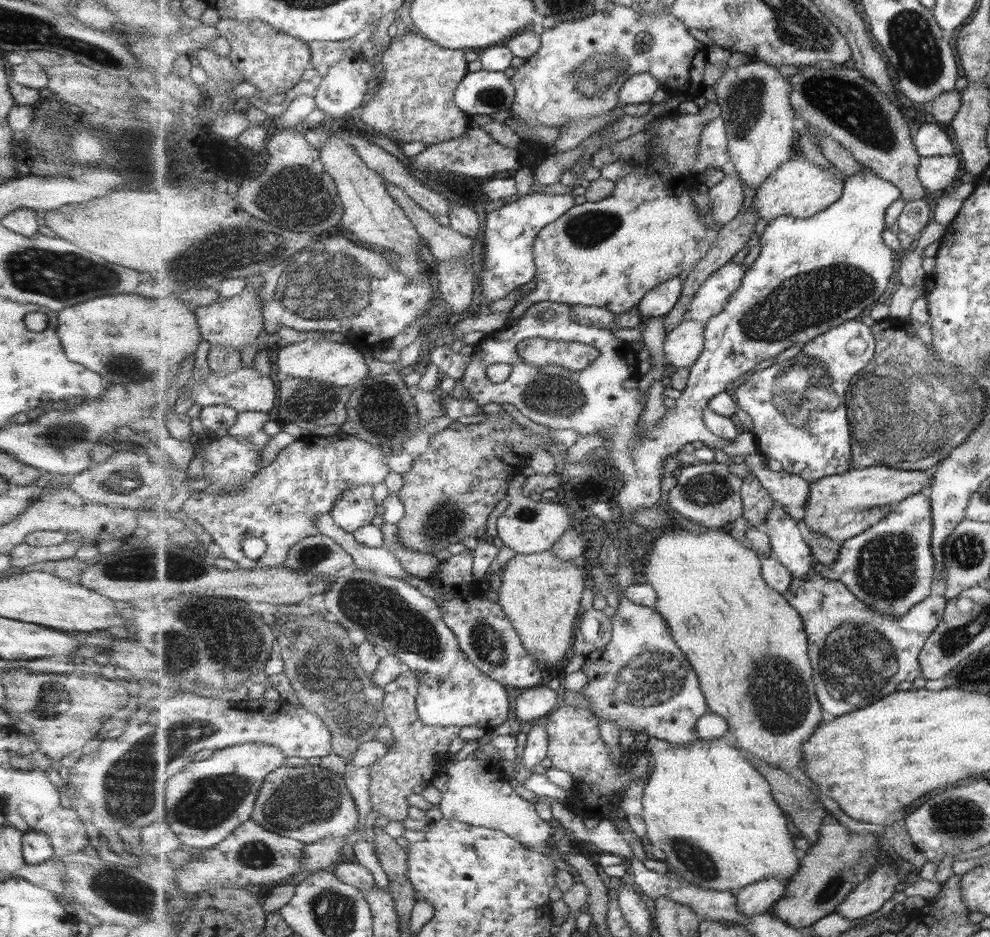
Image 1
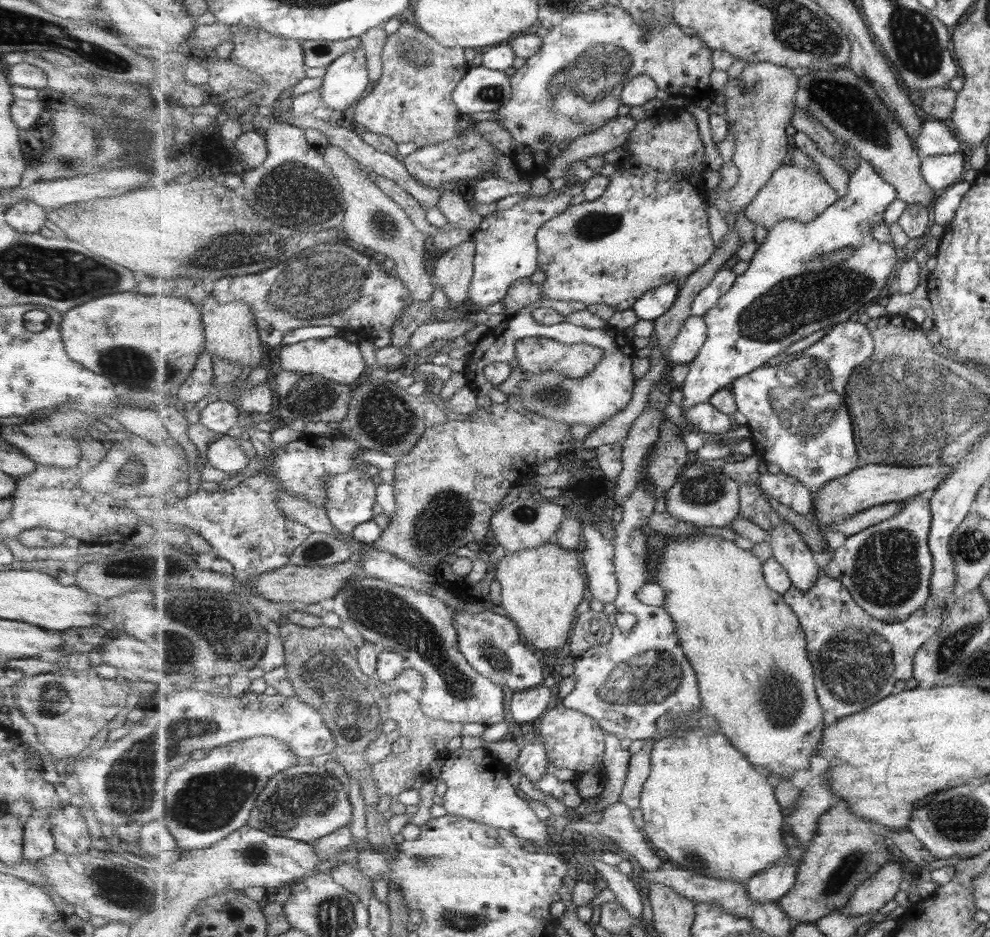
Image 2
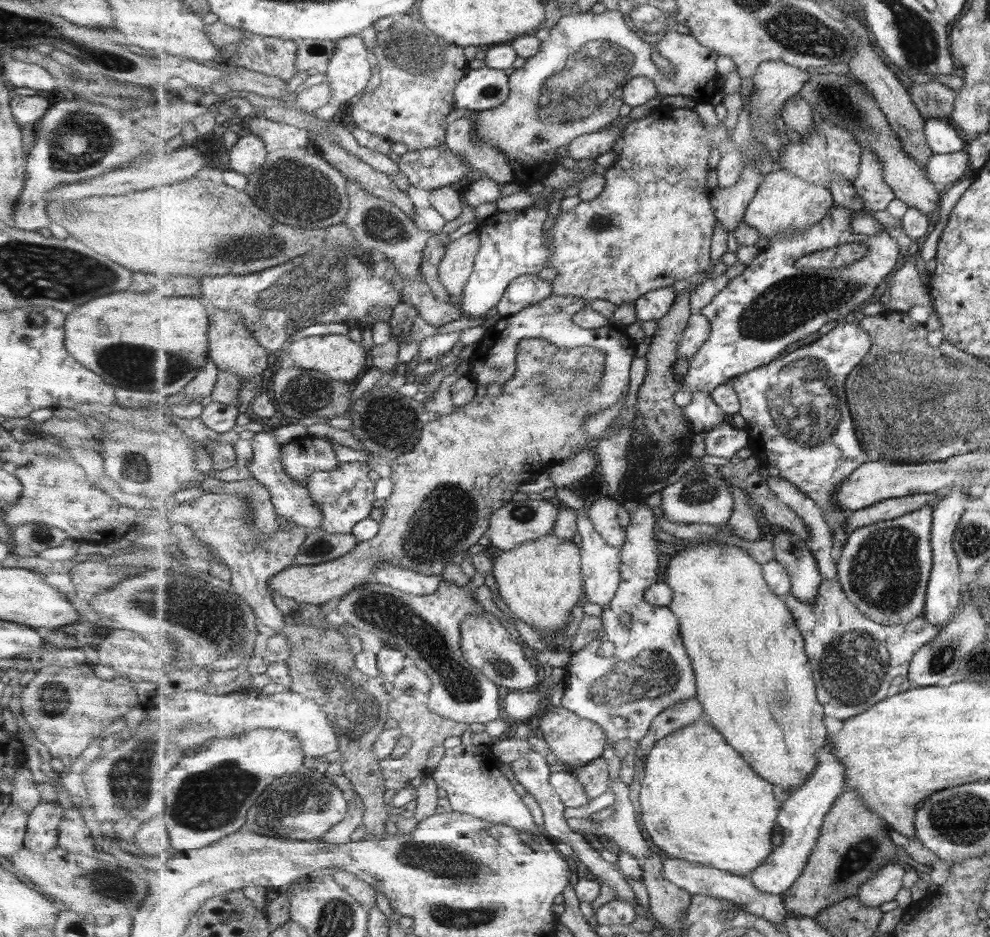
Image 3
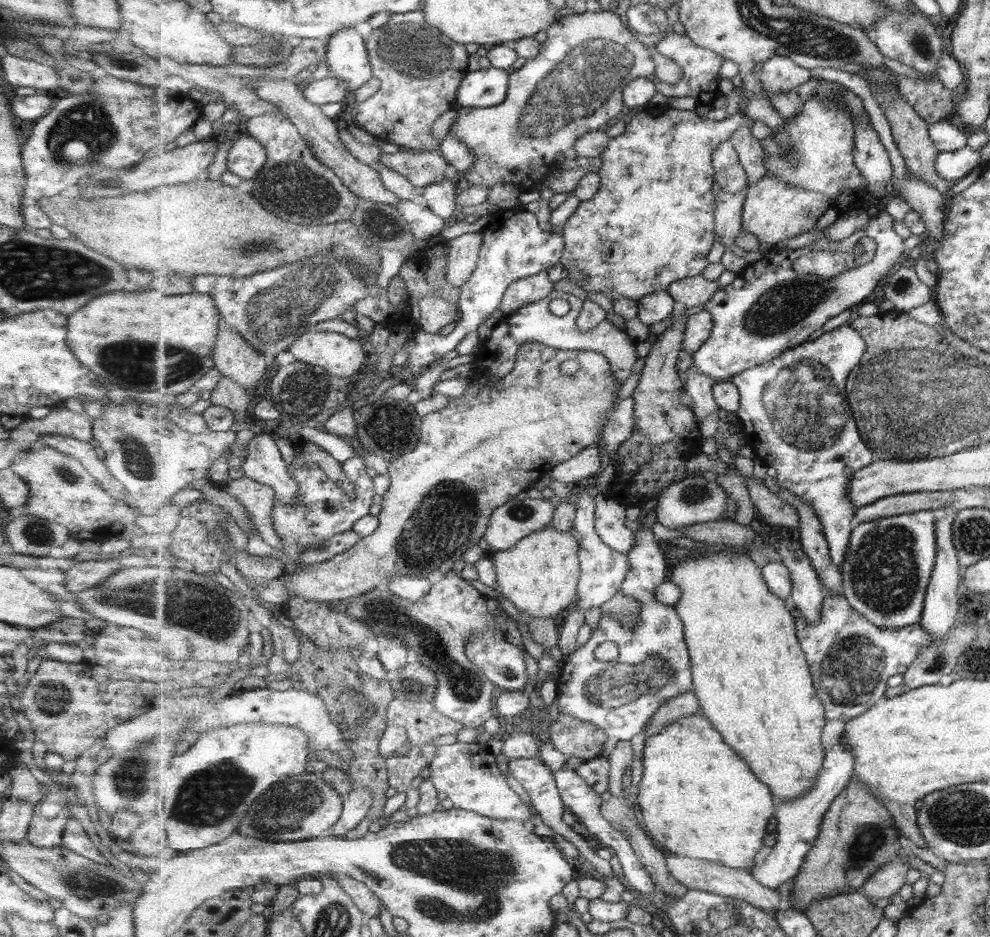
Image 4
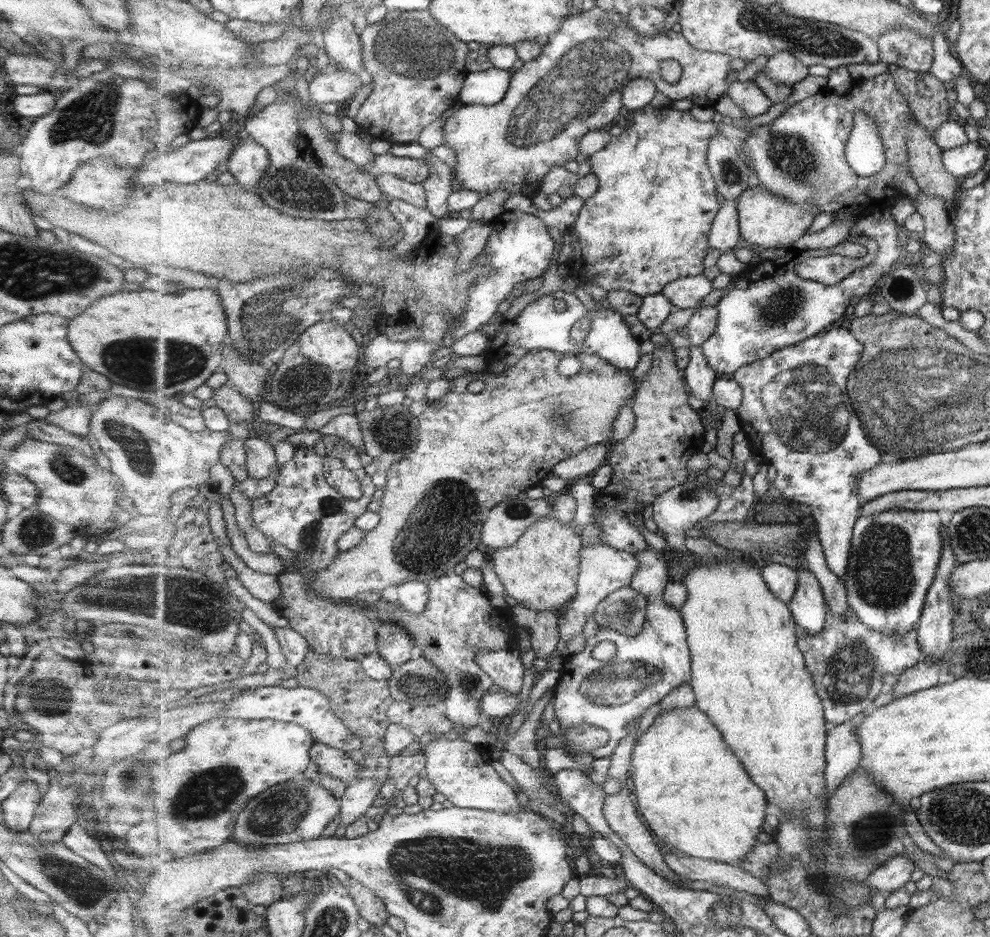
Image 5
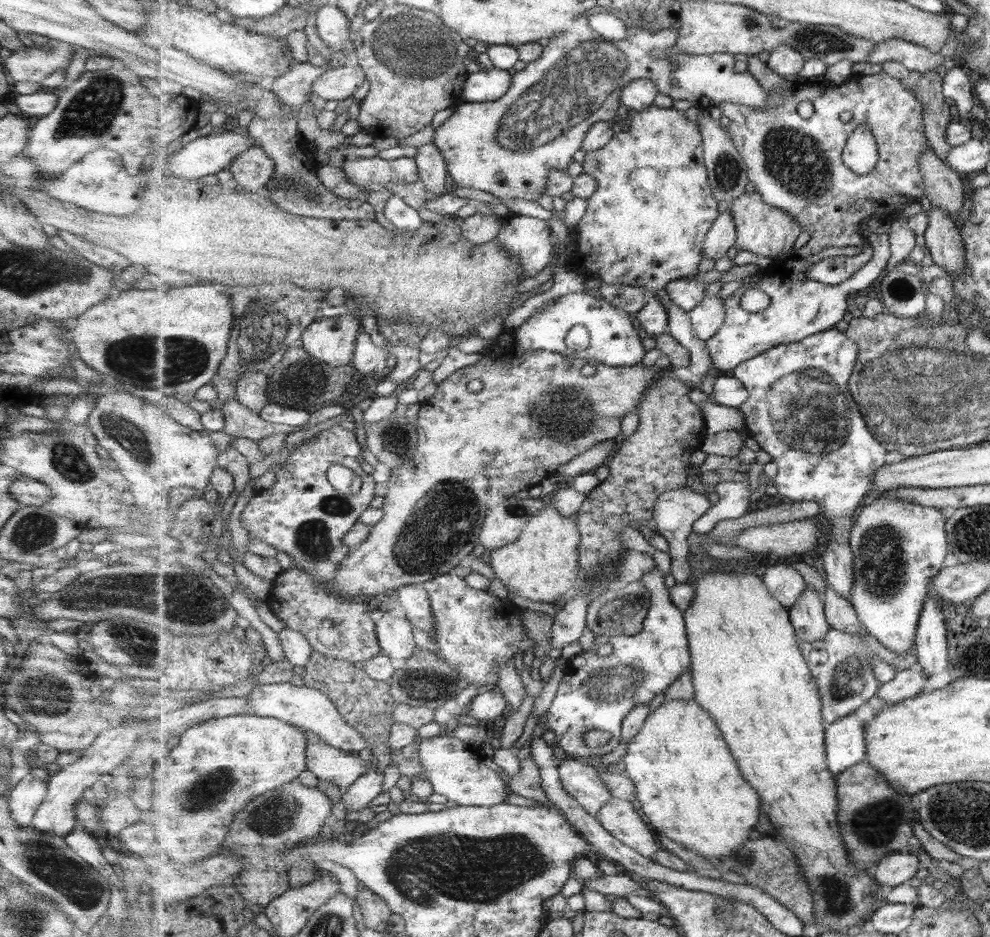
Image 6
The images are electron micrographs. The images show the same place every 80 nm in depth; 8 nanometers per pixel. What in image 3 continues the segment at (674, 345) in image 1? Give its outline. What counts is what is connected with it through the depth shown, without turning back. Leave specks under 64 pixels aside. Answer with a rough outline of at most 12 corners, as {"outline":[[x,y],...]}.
{"outline":[[690,316],[678,358],[691,360],[709,341],[712,322]]}

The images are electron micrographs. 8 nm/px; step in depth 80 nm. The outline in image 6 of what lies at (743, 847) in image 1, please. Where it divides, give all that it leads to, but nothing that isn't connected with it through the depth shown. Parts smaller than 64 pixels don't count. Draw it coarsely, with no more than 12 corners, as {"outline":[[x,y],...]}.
{"outline":[[695,699],[661,703],[622,758],[650,827],[719,864],[759,792]]}

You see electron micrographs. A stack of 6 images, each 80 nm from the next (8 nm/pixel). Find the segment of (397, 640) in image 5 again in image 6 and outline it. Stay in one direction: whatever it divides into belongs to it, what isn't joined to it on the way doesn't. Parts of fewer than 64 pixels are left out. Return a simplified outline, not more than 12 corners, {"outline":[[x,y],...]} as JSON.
{"outline":[[386,612],[375,624],[383,654],[414,655],[408,619]]}

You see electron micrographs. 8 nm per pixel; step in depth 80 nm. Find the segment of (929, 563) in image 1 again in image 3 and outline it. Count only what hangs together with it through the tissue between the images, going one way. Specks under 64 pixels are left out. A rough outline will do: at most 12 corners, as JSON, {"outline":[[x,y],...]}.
{"outline":[[931,506],[849,533],[838,581],[887,626],[924,614]]}

